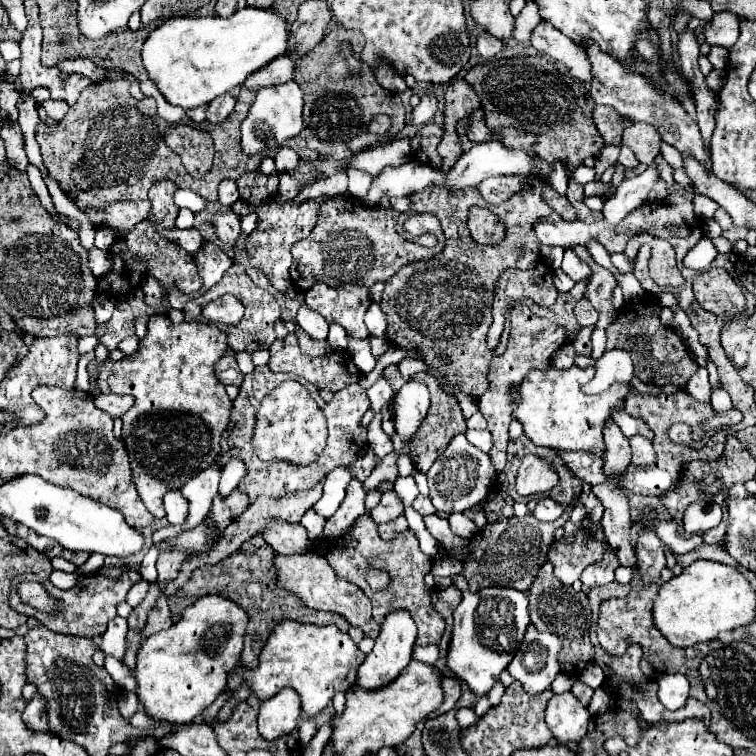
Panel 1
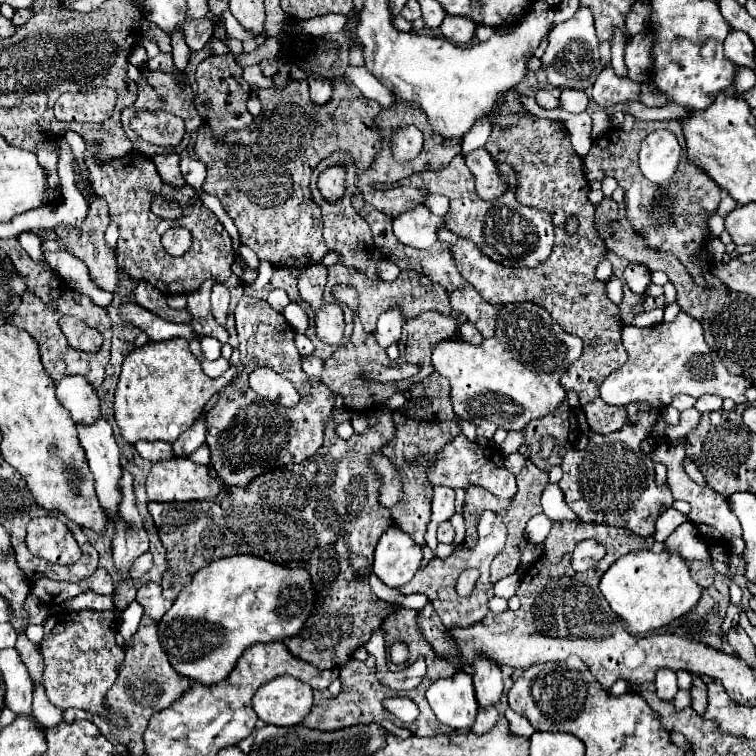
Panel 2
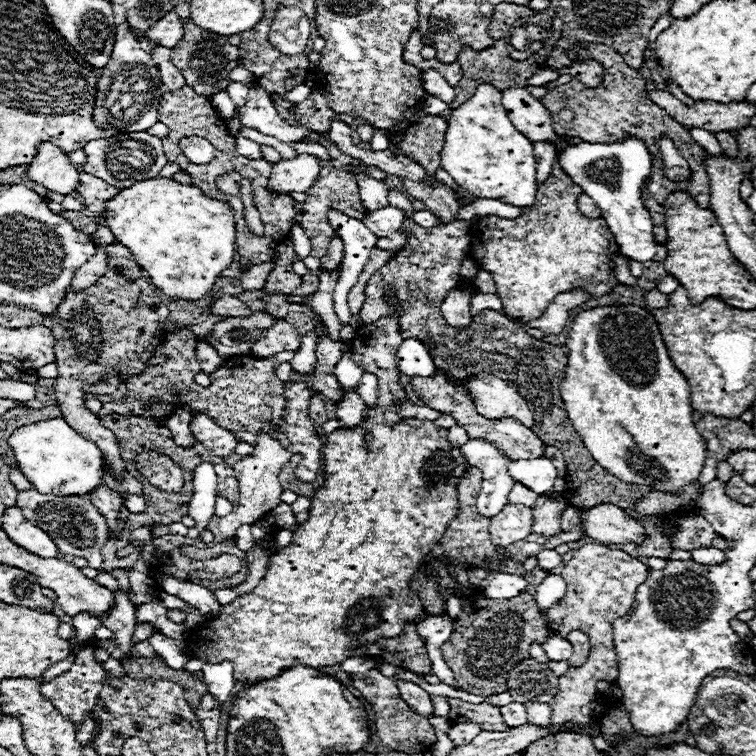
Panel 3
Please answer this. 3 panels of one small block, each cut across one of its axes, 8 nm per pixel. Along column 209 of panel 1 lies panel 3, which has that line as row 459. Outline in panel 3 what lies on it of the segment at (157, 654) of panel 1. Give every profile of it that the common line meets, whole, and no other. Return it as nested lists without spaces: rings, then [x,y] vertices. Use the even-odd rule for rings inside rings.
[[[606,306],[606,308],[594,308],[594,310],[580,312],[570,326],[566,346],[568,346],[568,366],[566,366],[566,378],[560,384],[560,396],[566,404],[566,412],[568,412],[572,426],[576,428],[582,442],[586,444],[590,454],[596,458],[596,462],[602,468],[606,468],[610,474],[620,478],[624,484],[642,484],[642,486],[648,486],[650,490],[656,490],[656,492],[678,492],[686,484],[698,482],[702,466],[706,462],[706,442],[700,436],[696,422],[694,422],[694,416],[692,416],[690,386],[684,380],[684,376],[676,370],[676,366],[672,364],[654,316],[640,306]]]

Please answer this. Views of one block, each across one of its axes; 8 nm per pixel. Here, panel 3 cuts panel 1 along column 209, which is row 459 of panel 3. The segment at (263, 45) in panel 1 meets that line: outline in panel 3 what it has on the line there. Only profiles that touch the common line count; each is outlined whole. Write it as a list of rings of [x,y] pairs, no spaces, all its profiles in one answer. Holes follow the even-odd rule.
[[[62,416],[18,428],[8,444],[16,456],[20,472],[32,482],[32,488],[42,494],[86,498],[104,482],[104,460],[100,448],[70,428]]]

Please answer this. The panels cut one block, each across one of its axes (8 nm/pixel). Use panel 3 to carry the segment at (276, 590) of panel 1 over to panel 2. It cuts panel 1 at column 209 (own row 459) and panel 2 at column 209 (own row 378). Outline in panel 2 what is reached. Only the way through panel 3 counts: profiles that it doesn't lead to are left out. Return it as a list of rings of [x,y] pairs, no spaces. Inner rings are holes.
[[[334,408],[324,430],[324,444],[312,458],[302,464],[266,472],[262,478],[256,478],[246,490],[224,488],[222,494],[214,498],[214,502],[150,502],[148,510],[158,528],[162,546],[166,548],[168,568],[162,576],[164,596],[176,598],[178,592],[186,586],[186,582],[190,582],[190,576],[216,558],[234,554],[256,554],[280,566],[304,568],[314,580],[312,586],[318,590],[318,606],[314,606],[302,630],[292,638],[284,638],[284,644],[296,658],[310,662],[318,668],[334,668],[342,666],[342,662],[346,662],[358,646],[364,646],[370,636],[380,628],[380,624],[398,610],[396,604],[376,598],[368,584],[374,548],[380,536],[394,524],[394,520],[390,516],[390,510],[378,504],[380,478],[366,466],[366,456],[390,442],[390,438],[394,436],[394,422],[392,410],[386,408],[386,412],[376,416],[376,424],[368,426],[366,432],[342,440],[334,432],[334,426],[342,420],[344,408]],[[202,444],[196,452],[192,452],[190,456],[188,456],[192,462],[196,462],[196,464],[206,464],[206,466],[210,466],[210,452],[208,452],[208,446],[206,444]]]

